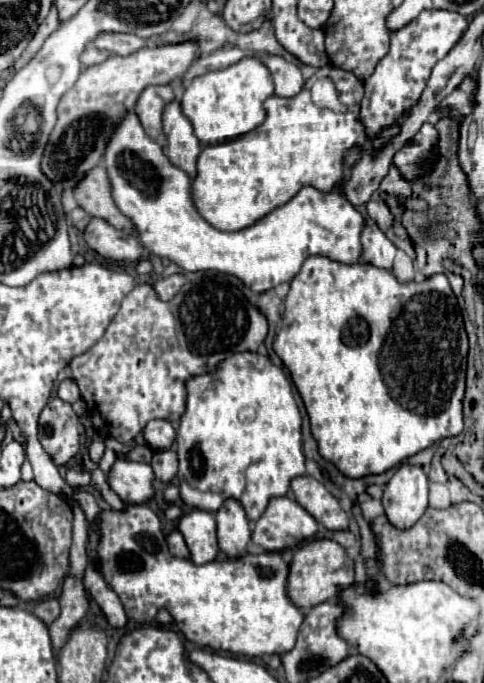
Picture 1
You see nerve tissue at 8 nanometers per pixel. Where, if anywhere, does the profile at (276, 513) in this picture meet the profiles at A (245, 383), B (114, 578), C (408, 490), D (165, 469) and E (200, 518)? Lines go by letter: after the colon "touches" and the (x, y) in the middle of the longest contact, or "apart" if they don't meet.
A: touches (268, 504)
B: touches (272, 551)
C: apart
D: apart
E: apart

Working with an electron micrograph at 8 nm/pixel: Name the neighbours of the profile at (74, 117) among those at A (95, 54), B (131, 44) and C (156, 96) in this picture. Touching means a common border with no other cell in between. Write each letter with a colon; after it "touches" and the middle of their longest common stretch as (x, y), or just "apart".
A: touches (97, 63)
B: touches (131, 53)
C: touches (147, 87)

